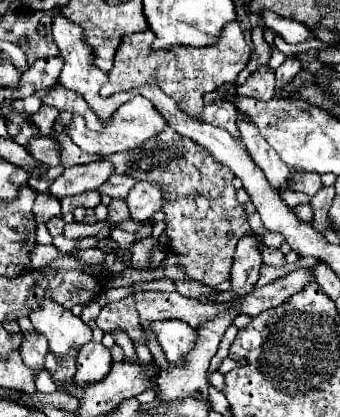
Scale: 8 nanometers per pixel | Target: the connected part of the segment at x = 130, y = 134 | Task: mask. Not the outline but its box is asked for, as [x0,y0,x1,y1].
[65,97,165,155]

